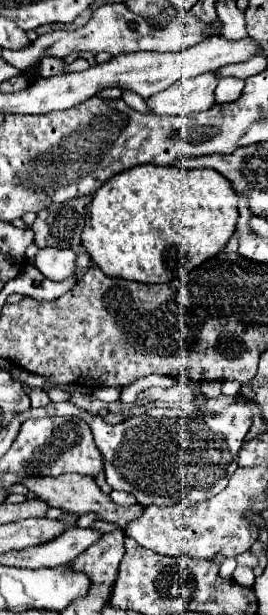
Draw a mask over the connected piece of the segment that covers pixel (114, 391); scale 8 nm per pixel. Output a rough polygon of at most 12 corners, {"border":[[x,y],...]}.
{"border":[[93,387],[93,395],[105,403],[119,401],[121,389]]}

